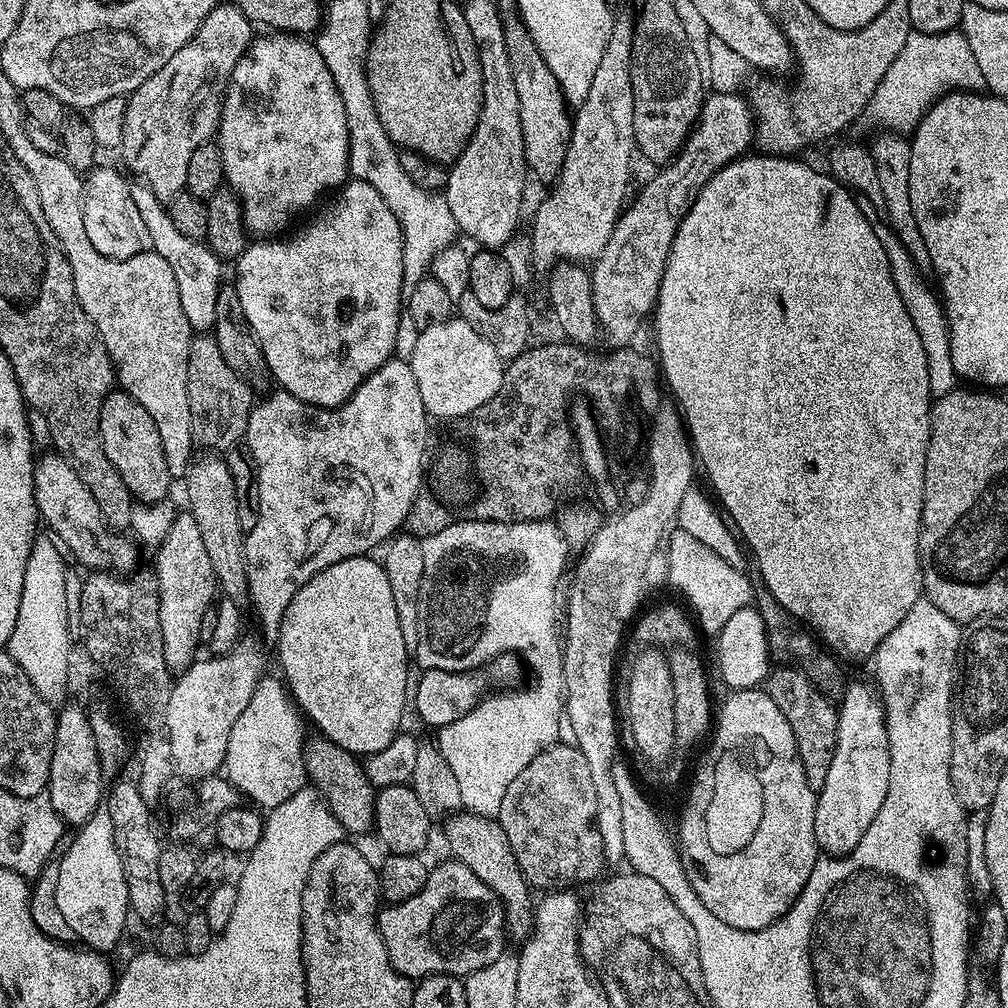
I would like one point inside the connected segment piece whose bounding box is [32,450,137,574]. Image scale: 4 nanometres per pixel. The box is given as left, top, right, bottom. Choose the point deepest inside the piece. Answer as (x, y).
(62, 500)

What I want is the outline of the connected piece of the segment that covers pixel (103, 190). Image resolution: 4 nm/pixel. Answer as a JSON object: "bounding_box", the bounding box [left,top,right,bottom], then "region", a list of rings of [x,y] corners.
{"bounding_box":[84,167,152,260],"region":[[[93,167],[84,180],[86,238],[90,238],[90,246],[106,258],[125,260],[140,256],[151,249],[152,243],[150,230],[146,230],[146,222],[142,222],[138,206],[134,206],[133,185],[128,184],[127,178],[118,169],[100,167]]]}

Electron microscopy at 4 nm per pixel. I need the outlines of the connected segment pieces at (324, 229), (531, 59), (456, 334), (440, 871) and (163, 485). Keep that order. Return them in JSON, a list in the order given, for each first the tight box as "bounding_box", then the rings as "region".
[{"bounding_box":[234,178,404,408],"region":[[[352,178],[332,198],[333,200],[292,241],[280,240],[284,238],[260,238],[255,241],[257,244],[249,243],[242,255],[238,257],[238,263],[235,265],[237,266],[236,277],[234,277],[238,298],[242,298],[242,310],[246,310],[246,318],[250,318],[250,326],[262,346],[269,377],[275,383],[277,380],[280,383],[277,385],[283,391],[294,394],[294,398],[319,408],[336,408],[339,404],[345,404],[358,390],[358,386],[362,386],[367,376],[374,374],[374,370],[378,370],[388,360],[393,359],[395,352],[392,351],[395,350],[396,339],[400,336],[402,286],[404,285],[402,282],[404,231],[400,229],[398,218],[394,218],[390,206],[386,206],[382,194],[378,194],[378,190],[370,186],[370,182]]]},{"bounding_box":[504,23,573,182],"region":[[[505,23],[504,37],[508,47],[510,66],[514,70],[514,86],[518,86],[524,158],[531,171],[533,168],[542,179],[552,182],[559,177],[560,167],[566,158],[573,117],[570,115],[570,110],[568,112],[569,105],[564,99],[563,88],[554,78],[550,66],[546,66],[542,54],[536,49],[536,43],[528,34],[528,29],[523,23],[515,23]]]},{"bounding_box":[410,318,505,420],"region":[[[453,318],[419,329],[415,334],[417,336],[412,344],[410,363],[414,379],[418,381],[418,394],[422,394],[422,406],[428,411],[429,417],[436,419],[437,416],[440,420],[456,420],[459,416],[467,418],[474,410],[478,410],[478,406],[490,402],[490,398],[498,394],[504,377],[505,361],[501,360],[498,350],[494,350],[494,346],[490,346],[490,342],[486,342],[478,330],[474,330],[474,326],[465,320]]]},{"bounding_box":[376,858,505,982],"region":[[[448,858],[445,864],[433,867],[426,878],[426,886],[414,894],[414,898],[406,898],[401,904],[388,904],[379,909],[376,925],[382,934],[382,942],[388,951],[394,970],[398,970],[409,980],[416,982],[425,976],[458,976],[467,978],[474,970],[482,970],[490,966],[500,956],[505,955],[504,940],[504,905],[462,861]]]},{"bounding_box":[100,390,174,505],"region":[[[123,390],[109,392],[102,402],[102,414],[100,415],[100,441],[106,458],[118,470],[122,482],[126,482],[126,490],[130,490],[133,501],[141,505],[158,504],[169,499],[168,487],[174,484],[174,477],[166,466],[166,454],[162,454],[162,438],[158,438],[158,426],[154,426],[154,418],[146,414],[146,410],[130,394]]]}]

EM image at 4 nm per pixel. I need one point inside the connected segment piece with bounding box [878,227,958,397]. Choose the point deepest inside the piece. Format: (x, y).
(926, 311)

